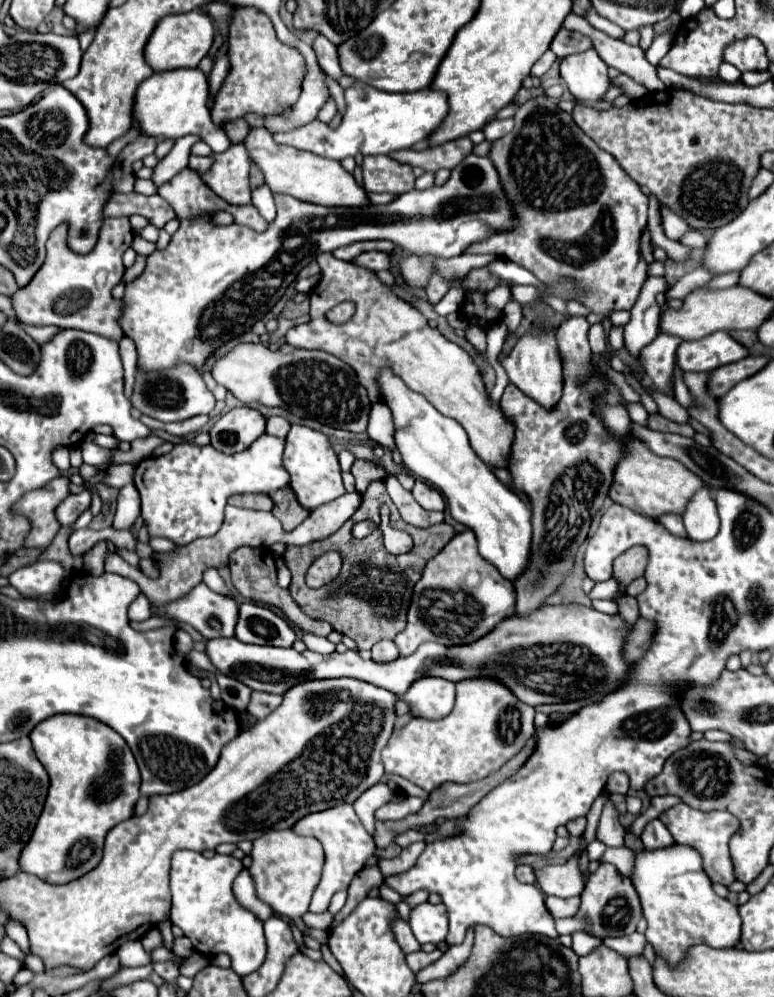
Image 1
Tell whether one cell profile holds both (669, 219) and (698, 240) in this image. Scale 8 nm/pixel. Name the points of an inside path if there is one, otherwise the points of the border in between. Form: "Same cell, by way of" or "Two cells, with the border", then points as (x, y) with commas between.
Two cells, with the border (680, 242), (680, 239), (686, 233), (689, 233), (691, 230)

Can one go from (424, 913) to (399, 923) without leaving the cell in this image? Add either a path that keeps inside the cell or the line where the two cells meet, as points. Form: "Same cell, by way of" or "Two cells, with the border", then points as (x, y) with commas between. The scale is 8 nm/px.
Two cells, with the border (408, 922), (408, 925), (410, 926), (410, 929), (412, 930), (414, 937), (418, 940), (418, 943), (421, 944)

